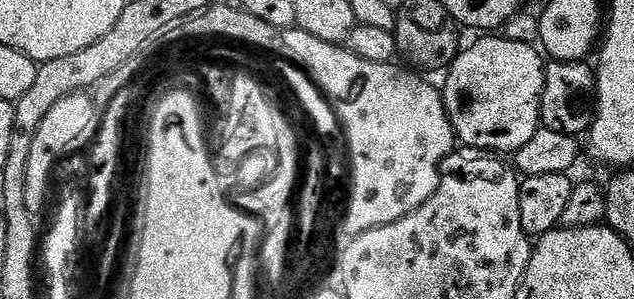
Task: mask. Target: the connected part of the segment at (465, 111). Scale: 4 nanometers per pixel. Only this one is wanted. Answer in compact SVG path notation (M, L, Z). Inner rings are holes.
M483 34L476 44L468 48L466 45L447 68L447 81L441 84L441 91L460 145L484 148L491 152L487 154L514 154L541 126L539 107L545 86L545 60L534 43L506 40L499 35L503 34Z

